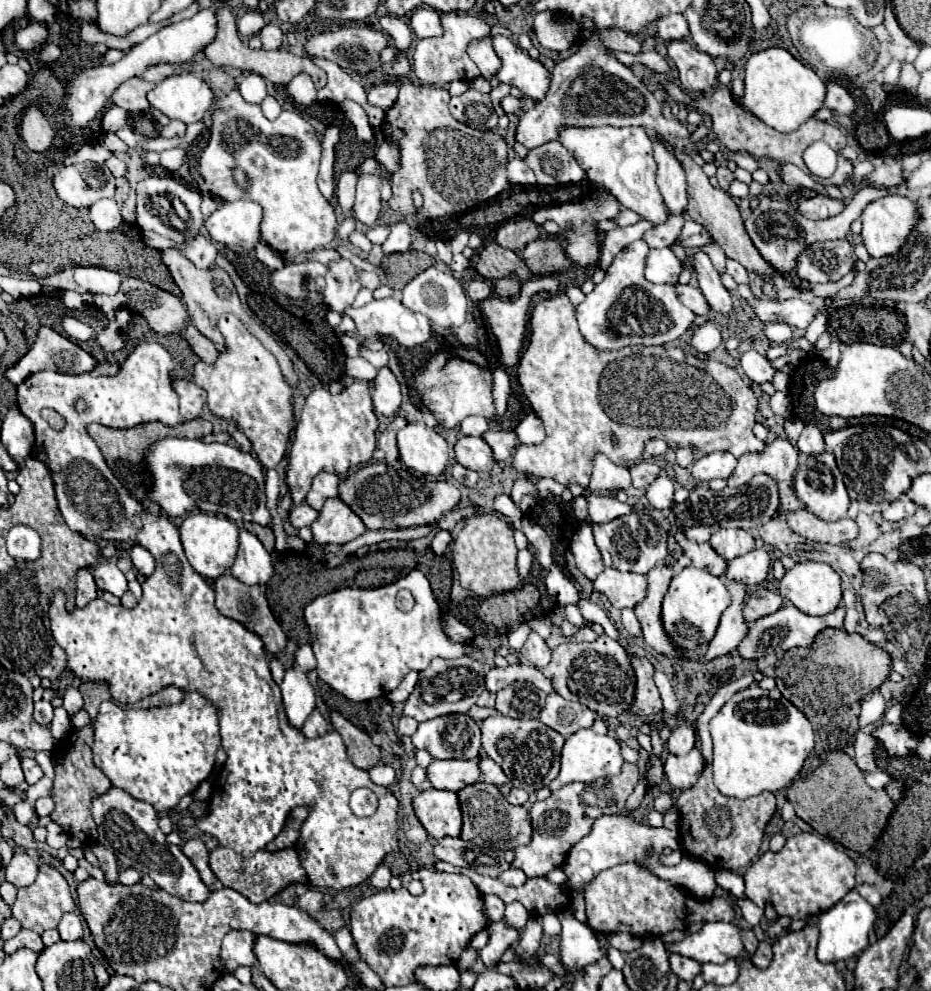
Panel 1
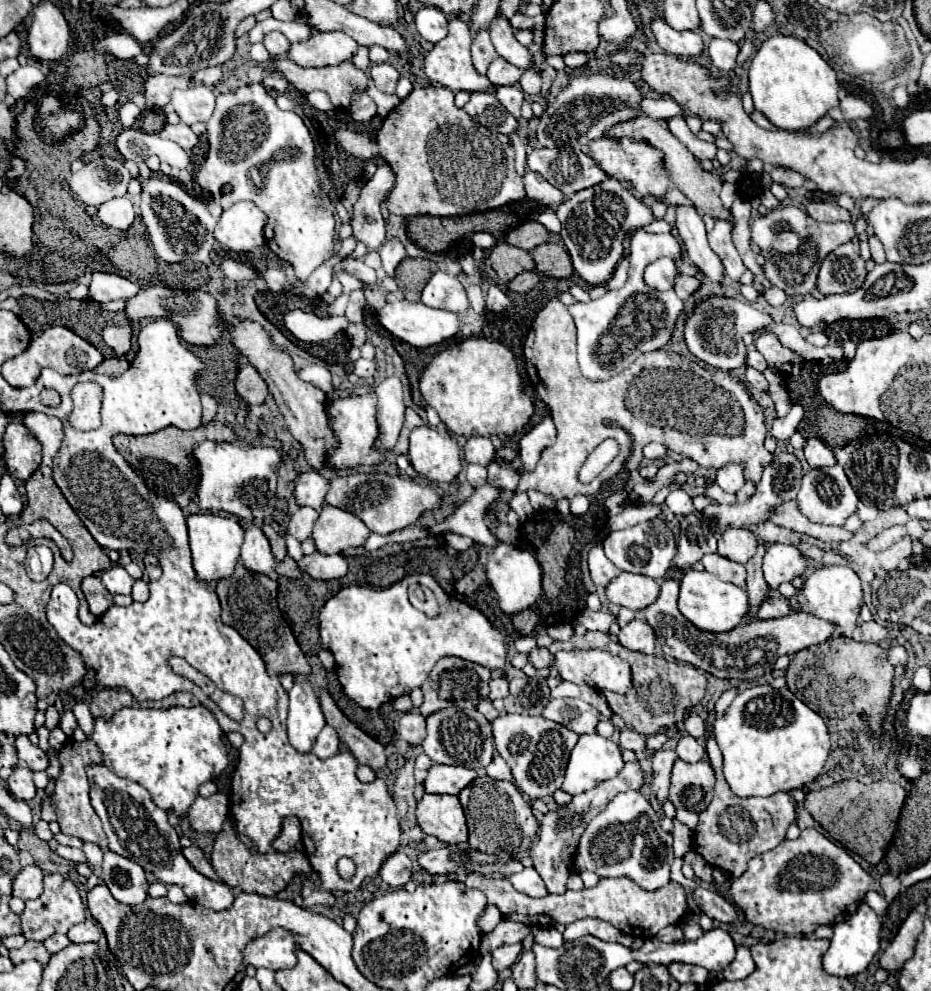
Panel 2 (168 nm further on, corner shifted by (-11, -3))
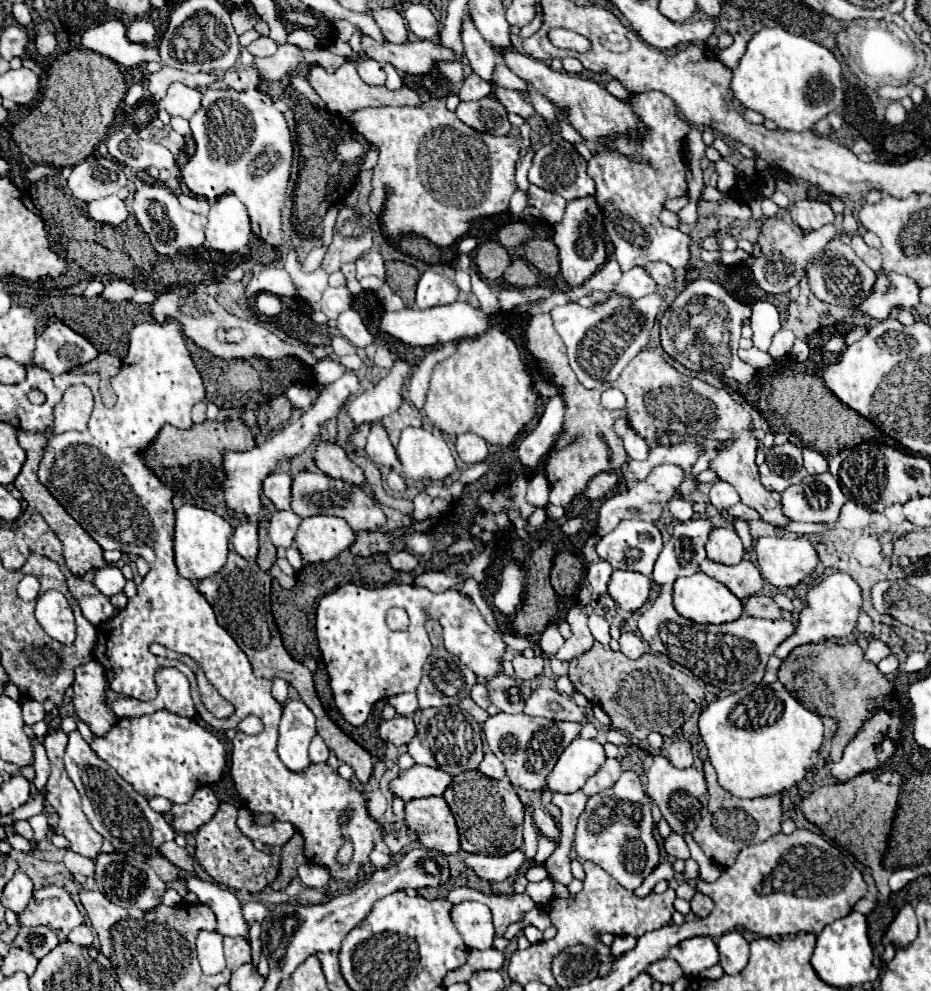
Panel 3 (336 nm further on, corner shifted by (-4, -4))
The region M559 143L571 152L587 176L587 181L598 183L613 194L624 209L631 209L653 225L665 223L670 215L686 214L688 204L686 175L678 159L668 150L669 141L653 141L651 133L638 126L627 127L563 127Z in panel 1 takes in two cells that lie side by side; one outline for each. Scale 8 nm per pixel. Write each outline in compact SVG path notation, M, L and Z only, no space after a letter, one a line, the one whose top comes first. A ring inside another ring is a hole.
M638 126L627 127L563 127L559 143L571 152L587 176L587 181L598 183L613 194L624 209L631 209L653 225L665 223L670 214L656 182L658 170L654 158L651 133Z
M653 141L654 158L658 165L656 182L670 215L686 214L688 204L686 175L678 159L668 150L669 141Z

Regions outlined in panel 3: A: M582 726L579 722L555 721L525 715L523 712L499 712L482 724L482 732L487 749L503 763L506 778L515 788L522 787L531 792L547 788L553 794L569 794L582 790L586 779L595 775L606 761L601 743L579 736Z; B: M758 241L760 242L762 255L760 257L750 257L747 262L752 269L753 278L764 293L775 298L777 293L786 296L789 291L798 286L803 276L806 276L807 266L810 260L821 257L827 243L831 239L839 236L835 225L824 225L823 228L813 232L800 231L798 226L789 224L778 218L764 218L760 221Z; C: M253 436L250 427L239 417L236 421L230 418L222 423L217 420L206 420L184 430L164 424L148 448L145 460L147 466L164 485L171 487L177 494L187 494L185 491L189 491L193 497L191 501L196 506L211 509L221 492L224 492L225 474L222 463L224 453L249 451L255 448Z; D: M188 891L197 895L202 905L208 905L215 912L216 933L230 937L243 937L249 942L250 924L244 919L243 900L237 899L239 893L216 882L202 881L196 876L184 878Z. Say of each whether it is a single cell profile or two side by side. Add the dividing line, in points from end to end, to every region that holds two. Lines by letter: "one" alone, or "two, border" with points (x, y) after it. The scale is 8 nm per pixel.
A: two, border (579, 736), (560, 753), (546, 775), (545, 787)
B: one
C: one
D: one

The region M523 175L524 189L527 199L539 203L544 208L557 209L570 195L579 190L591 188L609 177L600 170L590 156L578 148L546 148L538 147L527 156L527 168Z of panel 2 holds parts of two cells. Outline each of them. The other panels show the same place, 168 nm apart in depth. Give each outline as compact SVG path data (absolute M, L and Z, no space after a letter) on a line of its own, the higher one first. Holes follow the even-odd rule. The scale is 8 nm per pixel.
M570 146L534 148L527 156L527 167L542 175L566 198L609 178L590 156Z
M525 168L523 175L524 189L526 189L527 199L539 203L544 208L557 209L563 201L565 201L565 195L554 188L550 182L538 172Z

